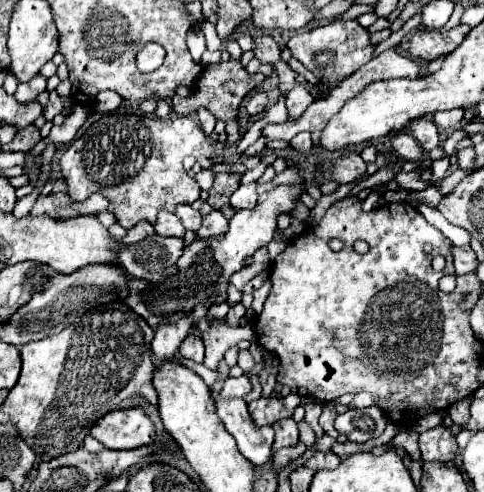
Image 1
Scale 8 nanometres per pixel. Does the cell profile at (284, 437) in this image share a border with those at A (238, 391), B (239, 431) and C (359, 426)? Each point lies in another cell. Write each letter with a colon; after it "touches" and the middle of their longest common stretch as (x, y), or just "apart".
A: apart
B: touches (273, 438)
C: apart

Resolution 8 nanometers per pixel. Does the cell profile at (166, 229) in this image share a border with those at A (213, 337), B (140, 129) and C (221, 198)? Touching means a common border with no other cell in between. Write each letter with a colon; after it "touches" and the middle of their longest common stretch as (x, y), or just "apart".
A: apart
B: touches (160, 211)
C: apart

